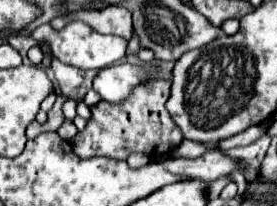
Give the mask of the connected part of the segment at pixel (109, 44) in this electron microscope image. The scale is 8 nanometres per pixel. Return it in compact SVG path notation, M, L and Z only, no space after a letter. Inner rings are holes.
M70 19L62 29L54 29L52 23L44 23L32 33L32 37L38 43L46 43L50 47L50 53L54 59L58 59L66 65L74 65L78 69L104 69L112 63L118 63L120 59L124 59L126 43L128 43L120 35L100 35L88 23L84 23L80 19Z

